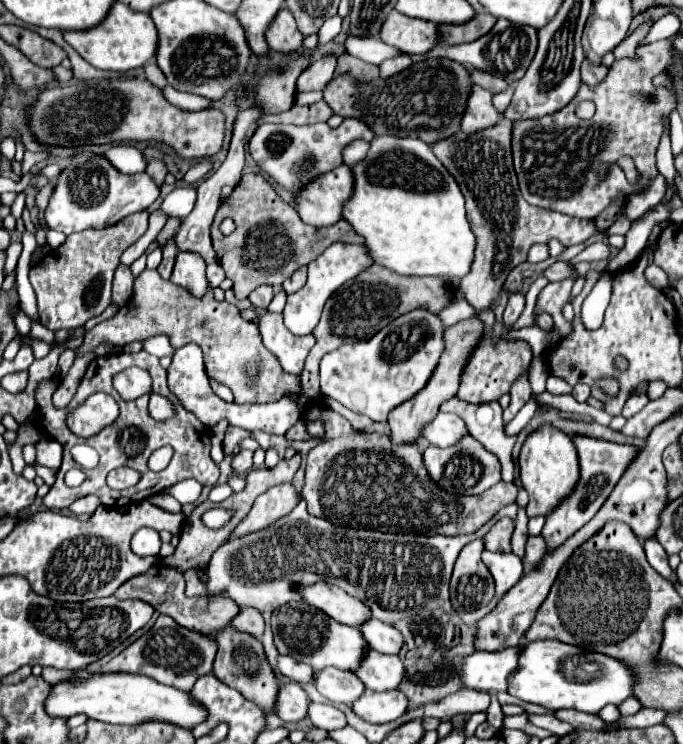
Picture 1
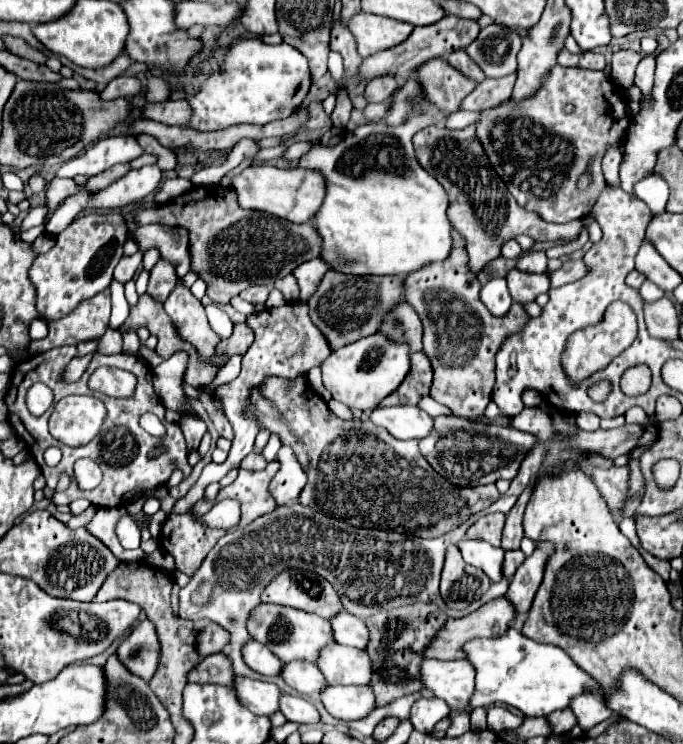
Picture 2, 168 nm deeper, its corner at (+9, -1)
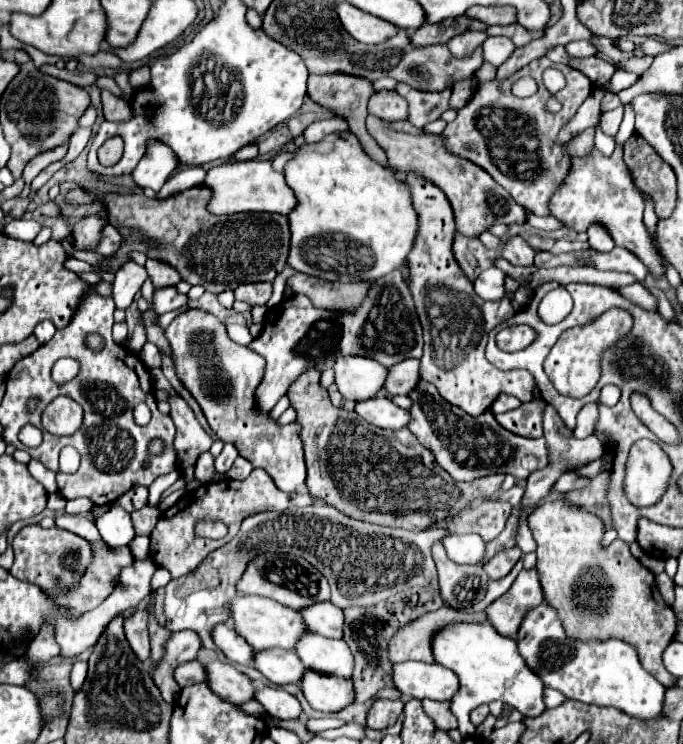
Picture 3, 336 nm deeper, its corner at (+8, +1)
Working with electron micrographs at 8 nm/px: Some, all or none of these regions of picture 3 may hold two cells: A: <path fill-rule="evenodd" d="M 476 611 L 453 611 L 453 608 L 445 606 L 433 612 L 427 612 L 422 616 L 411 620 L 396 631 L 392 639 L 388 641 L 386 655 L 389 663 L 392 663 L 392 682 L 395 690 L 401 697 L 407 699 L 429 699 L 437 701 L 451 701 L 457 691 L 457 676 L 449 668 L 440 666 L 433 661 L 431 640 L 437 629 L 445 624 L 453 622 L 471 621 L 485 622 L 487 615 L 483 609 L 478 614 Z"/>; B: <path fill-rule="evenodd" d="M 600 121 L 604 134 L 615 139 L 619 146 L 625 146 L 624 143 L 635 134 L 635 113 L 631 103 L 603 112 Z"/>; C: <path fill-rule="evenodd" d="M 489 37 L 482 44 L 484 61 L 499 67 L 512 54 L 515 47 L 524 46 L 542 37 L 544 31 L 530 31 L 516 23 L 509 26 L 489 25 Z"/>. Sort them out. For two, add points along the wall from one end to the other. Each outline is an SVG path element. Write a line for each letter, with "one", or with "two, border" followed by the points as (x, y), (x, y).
A: two, border (433, 661), (408, 660), (392, 665)
B: two, border (623, 105), (622, 118), (616, 139)
C: two, border (489, 35), (506, 36), (514, 47)

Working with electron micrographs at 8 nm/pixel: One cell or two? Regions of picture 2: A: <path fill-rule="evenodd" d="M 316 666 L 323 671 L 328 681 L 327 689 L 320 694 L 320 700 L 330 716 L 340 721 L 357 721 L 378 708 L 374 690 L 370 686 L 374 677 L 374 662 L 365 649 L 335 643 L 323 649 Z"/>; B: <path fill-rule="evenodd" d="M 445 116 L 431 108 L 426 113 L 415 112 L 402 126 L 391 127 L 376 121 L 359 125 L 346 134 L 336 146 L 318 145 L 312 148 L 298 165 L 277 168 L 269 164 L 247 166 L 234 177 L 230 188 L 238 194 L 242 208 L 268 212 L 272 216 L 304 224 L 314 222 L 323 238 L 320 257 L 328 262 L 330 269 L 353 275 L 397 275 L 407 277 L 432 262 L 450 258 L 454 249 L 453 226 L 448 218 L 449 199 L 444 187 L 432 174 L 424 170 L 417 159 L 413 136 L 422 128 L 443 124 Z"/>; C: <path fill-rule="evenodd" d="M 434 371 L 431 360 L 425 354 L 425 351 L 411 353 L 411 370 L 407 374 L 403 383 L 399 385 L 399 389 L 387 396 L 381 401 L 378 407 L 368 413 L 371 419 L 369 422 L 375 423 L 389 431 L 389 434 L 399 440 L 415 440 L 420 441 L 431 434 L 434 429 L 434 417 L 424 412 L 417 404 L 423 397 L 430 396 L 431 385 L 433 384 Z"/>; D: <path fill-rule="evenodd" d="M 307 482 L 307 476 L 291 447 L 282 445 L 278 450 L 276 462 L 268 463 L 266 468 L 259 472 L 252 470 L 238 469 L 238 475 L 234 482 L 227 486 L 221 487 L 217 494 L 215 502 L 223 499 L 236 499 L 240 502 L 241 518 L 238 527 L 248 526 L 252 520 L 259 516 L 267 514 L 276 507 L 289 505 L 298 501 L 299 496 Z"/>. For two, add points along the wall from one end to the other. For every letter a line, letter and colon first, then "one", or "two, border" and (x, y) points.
A: two, border (328, 685), (349, 684), (369, 685)
B: two, border (297, 165), (318, 169), (325, 179), (325, 195), (322, 204), (314, 215), (313, 221)
C: two, border (416, 406), (397, 404), (378, 407)
D: two, border (276, 462), (279, 464), (279, 467), (273, 476), (270, 492), (276, 506)

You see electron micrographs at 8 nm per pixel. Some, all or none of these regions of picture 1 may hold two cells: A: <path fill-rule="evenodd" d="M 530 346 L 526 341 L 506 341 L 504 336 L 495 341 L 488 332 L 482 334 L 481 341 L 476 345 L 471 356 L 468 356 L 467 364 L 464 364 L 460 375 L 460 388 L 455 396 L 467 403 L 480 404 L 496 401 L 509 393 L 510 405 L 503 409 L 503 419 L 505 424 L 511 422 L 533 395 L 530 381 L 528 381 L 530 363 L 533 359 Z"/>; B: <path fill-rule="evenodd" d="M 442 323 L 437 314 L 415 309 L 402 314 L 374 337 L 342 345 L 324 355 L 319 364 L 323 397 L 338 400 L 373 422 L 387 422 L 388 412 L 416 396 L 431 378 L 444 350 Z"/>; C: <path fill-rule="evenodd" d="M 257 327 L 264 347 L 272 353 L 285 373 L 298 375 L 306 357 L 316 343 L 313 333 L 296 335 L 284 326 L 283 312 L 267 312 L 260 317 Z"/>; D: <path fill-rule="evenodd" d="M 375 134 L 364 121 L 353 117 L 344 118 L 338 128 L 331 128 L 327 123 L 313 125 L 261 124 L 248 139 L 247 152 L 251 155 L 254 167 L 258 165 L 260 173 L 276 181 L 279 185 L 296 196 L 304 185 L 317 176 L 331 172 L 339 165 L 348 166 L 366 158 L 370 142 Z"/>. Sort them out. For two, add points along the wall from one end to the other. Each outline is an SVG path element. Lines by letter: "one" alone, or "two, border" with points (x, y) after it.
A: two, border (529, 366), (511, 383), (508, 389), (509, 392)
B: one
C: one
D: two, border (369, 142), (362, 139), (352, 140), (342, 150), (343, 163)

